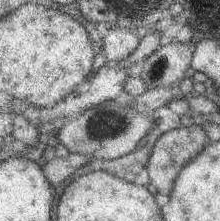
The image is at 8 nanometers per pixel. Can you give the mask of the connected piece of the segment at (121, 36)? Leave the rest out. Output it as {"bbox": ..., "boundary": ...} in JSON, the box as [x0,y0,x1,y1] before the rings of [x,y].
{"bbox":[101,27,142,63],"boundary":[[[111,27],[104,36],[101,51],[105,53],[108,63],[125,61],[139,47],[142,32],[131,29]]]}

